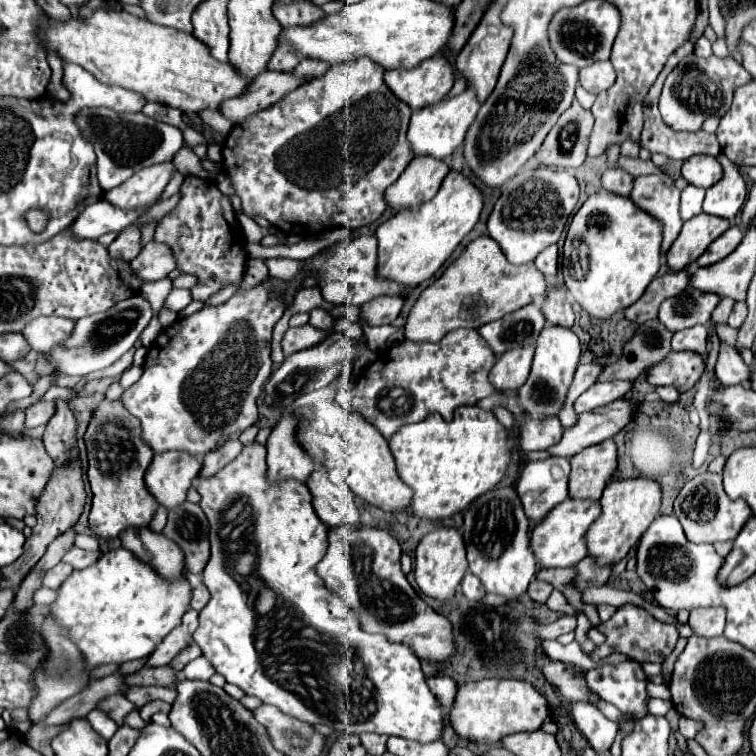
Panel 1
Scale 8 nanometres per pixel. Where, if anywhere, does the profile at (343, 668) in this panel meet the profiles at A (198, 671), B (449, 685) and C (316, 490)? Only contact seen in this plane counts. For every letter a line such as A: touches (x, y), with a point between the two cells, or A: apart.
A: touches (209, 662)
B: touches (434, 695)
C: touches (314, 507)

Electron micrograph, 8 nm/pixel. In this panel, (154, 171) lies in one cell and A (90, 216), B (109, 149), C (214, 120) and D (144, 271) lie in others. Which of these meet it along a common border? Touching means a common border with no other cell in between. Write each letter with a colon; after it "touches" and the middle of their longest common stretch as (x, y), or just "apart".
A: touches (120, 207)
B: touches (137, 172)
C: apart
D: apart

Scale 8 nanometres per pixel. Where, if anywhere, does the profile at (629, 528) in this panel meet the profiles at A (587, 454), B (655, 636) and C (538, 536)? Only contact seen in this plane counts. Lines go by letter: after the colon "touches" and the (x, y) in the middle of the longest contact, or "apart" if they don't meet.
A: touches (604, 489)
B: apart
C: touches (589, 526)

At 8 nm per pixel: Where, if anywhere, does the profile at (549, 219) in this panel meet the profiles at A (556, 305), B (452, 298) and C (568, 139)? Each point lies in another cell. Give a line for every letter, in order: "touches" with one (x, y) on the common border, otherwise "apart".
A: apart
B: touches (504, 253)
C: touches (556, 168)

